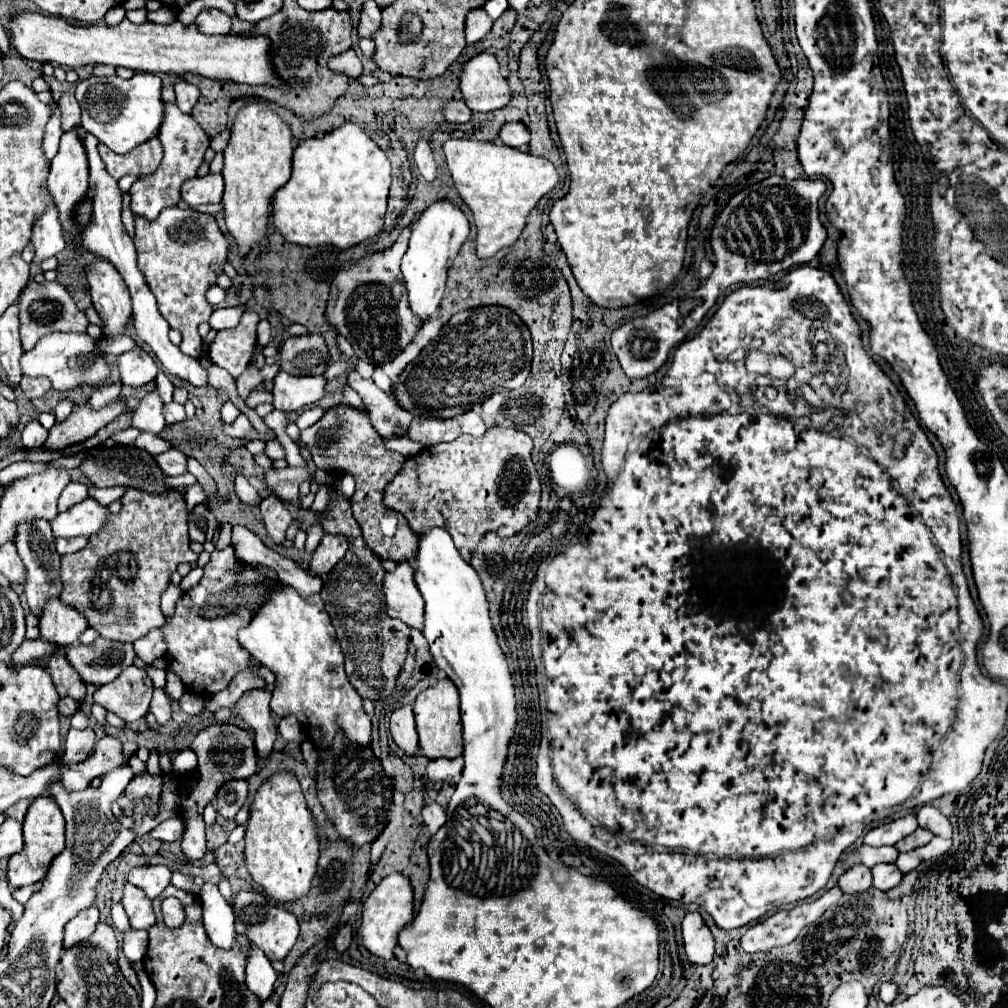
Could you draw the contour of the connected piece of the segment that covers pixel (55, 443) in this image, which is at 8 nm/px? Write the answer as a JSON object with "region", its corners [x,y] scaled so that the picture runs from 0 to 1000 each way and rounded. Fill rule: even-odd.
{"region":[[[116,396],[116,400],[108,404],[102,404],[100,408],[92,408],[86,400],[74,402],[70,412],[64,418],[53,422],[41,445],[45,449],[61,449],[70,441],[82,439],[84,436],[92,434],[100,424],[110,420],[122,408],[124,408],[124,400],[120,396]]]}

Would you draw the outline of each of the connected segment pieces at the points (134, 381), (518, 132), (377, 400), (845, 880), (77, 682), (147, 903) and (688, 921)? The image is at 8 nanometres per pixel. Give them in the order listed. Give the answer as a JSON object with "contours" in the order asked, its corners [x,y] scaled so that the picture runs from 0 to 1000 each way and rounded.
{"contours":[[[[132,346],[116,354],[120,378],[128,384],[140,384],[156,374],[156,360],[144,346]]],[[[501,122],[497,126],[495,138],[501,144],[505,144],[505,146],[515,148],[517,144],[523,144],[525,142],[525,130],[523,130],[523,126],[519,122]]],[[[348,368],[344,372],[344,380],[360,394],[362,406],[368,412],[368,420],[380,436],[400,434],[398,428],[404,428],[410,418],[408,410],[398,406],[392,396],[380,390],[368,376],[356,374],[354,368]]],[[[846,858],[842,864],[838,864],[832,870],[832,880],[836,882],[836,886],[852,886],[852,884],[860,884],[866,876],[866,868],[864,862],[858,858]]],[[[53,650],[47,660],[47,668],[51,670],[59,691],[70,691],[74,695],[82,695],[84,691],[84,678],[80,676],[78,668],[68,660],[63,650]]],[[[126,876],[120,896],[122,896],[122,900],[128,908],[132,922],[144,922],[146,924],[148,920],[152,920],[154,906],[152,906],[152,900],[150,900],[150,892],[140,882]]],[[[684,904],[678,910],[678,936],[688,957],[701,957],[709,945],[709,934],[693,904]]]]}

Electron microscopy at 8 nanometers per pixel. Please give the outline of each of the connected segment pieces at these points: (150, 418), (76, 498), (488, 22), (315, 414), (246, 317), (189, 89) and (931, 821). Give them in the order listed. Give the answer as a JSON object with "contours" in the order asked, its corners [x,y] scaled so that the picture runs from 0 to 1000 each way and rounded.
{"contours":[[[[154,384],[150,390],[146,390],[146,394],[142,394],[138,404],[130,410],[132,412],[130,422],[140,428],[158,430],[164,424],[164,416],[162,416],[160,406],[162,406],[162,396],[158,392],[158,386]]],[[[70,477],[64,485],[63,485],[63,489],[59,491],[59,507],[66,507],[68,503],[72,503],[74,499],[80,499],[82,495],[86,495],[86,481],[82,481],[82,479],[74,479],[74,477]]],[[[473,9],[473,11],[465,11],[461,21],[461,38],[463,44],[469,44],[477,41],[481,37],[481,33],[487,29],[489,19],[481,13],[481,9]]],[[[311,402],[309,406],[305,406],[305,408],[301,408],[295,416],[293,416],[293,422],[301,428],[301,426],[305,426],[305,424],[309,424],[313,418],[316,418],[318,414],[320,414],[320,410],[322,410],[322,406],[320,404],[316,404],[316,402]]],[[[243,309],[233,326],[215,330],[213,338],[207,342],[207,356],[213,362],[225,366],[231,374],[237,374],[247,362],[251,340],[255,336],[255,320],[257,313],[251,309]]],[[[176,80],[176,82],[174,82],[174,94],[176,94],[176,106],[178,106],[182,112],[189,112],[191,104],[193,104],[195,98],[197,98],[195,84],[189,84],[189,82],[186,82],[186,80]]],[[[916,799],[910,803],[910,814],[912,814],[912,820],[922,822],[924,826],[928,826],[932,830],[943,832],[943,828],[945,828],[945,820],[943,820],[941,813],[924,799]]]]}

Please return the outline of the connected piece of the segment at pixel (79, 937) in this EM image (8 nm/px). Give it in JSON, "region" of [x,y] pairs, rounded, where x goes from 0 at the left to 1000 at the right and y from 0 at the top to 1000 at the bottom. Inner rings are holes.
{"region":[[[94,898],[88,902],[82,902],[76,910],[72,910],[64,918],[64,941],[74,939],[76,936],[82,936],[84,932],[88,932],[96,916],[98,916],[98,902]]]}

